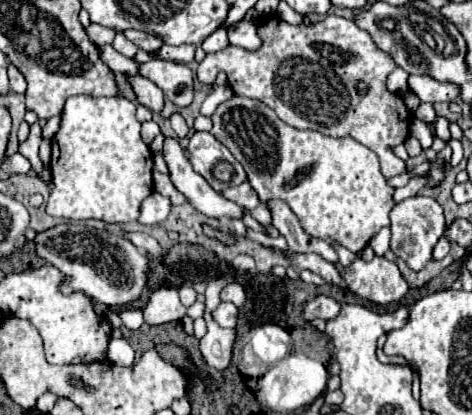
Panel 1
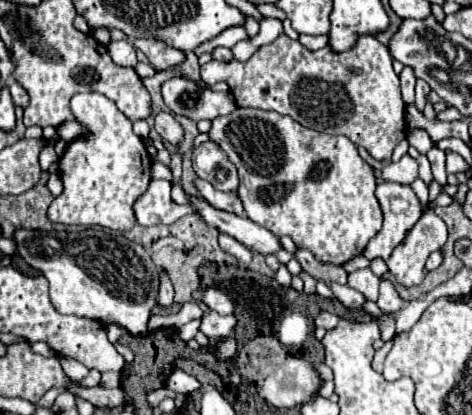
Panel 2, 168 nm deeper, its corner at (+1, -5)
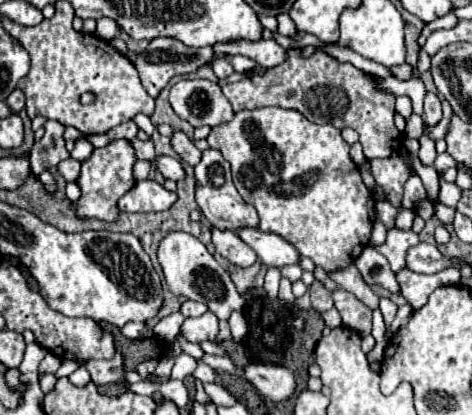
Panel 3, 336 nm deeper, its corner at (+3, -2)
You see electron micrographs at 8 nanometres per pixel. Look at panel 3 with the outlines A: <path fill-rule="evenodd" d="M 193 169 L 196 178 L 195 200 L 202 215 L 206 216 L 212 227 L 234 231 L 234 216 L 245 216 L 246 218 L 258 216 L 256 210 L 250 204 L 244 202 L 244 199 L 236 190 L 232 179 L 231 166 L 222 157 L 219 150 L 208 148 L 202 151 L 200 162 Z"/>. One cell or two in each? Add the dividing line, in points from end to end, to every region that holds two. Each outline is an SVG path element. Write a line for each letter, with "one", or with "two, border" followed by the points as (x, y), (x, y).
A: one

